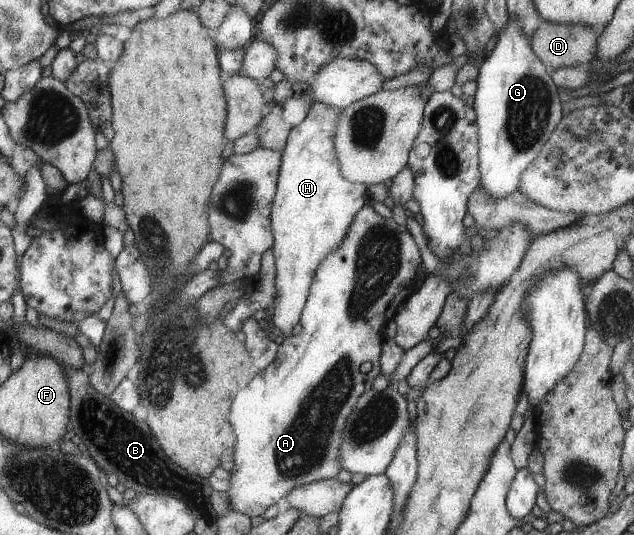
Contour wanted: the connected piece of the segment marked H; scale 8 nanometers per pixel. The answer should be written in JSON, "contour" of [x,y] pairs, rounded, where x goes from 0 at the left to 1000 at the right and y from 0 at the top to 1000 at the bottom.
{"contour":[[[492,191],[486,213],[456,243],[450,271],[443,282],[442,325],[437,329],[435,363],[431,366],[424,417],[431,436],[431,460],[426,464],[434,490],[434,563],[431,589],[423,596],[432,615],[453,622],[473,602],[470,591],[478,581],[487,550],[487,531],[494,523],[498,501],[514,477],[525,475],[543,449],[557,404],[577,381],[577,346],[557,342],[538,327],[532,297],[530,273],[525,269],[532,228],[538,206],[514,198],[506,191]]]}

